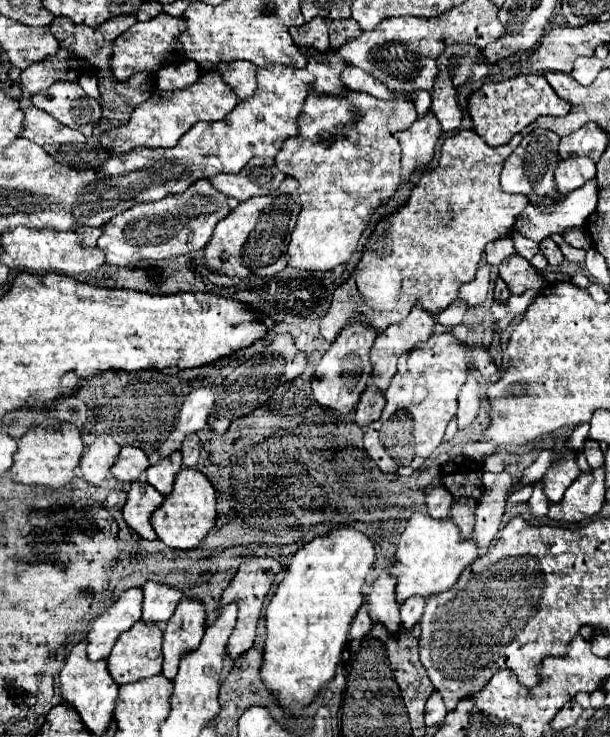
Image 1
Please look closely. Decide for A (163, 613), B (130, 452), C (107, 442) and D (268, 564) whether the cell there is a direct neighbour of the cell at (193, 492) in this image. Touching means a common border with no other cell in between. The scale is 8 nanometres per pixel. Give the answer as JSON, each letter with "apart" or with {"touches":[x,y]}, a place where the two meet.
{"A":"apart","B":"apart","C":"apart","D":"apart"}

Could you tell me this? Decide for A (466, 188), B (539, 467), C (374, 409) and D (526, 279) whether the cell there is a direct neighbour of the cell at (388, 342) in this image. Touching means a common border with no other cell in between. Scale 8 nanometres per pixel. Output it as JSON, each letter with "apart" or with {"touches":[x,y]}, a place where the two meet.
{"A":{"touches":[408,314]},"B":"apart","C":{"touches":[377,386]},"D":"apart"}

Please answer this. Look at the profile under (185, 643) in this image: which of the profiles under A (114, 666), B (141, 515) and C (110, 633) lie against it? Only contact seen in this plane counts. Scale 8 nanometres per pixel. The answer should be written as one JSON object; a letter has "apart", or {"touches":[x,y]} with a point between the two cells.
{"A":{"touches":[161,649]},"B":"apart","C":"apart"}

